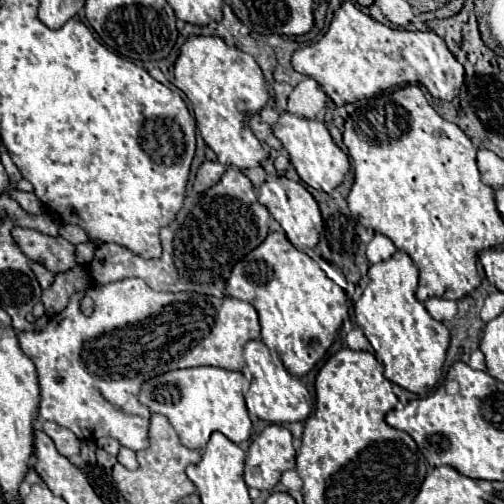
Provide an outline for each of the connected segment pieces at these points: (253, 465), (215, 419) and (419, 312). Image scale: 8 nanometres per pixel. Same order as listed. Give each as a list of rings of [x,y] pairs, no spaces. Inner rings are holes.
[[[268,425],[252,443],[246,455],[244,481],[248,487],[270,491],[280,481],[280,475],[294,469],[292,435],[286,427]]]
[[[220,367],[174,369],[142,383],[138,401],[152,413],[168,417],[180,441],[188,449],[202,449],[214,431],[224,433],[232,443],[242,443],[252,435],[252,423],[242,395],[244,375]]]
[[[396,251],[392,259],[370,265],[368,277],[368,287],[354,303],[356,325],[364,331],[376,351],[376,357],[384,363],[384,375],[402,389],[424,397],[434,389],[442,375],[450,331],[444,323],[432,319],[424,305],[416,299],[418,267],[408,253]]]

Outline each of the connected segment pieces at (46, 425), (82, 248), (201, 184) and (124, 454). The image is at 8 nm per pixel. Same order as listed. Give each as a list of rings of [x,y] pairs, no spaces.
[[[44,421],[42,431],[54,441],[58,453],[62,453],[64,457],[72,457],[72,455],[80,453],[80,441],[70,429],[66,429],[58,423],[52,423],[52,421]]]
[[[80,243],[76,245],[76,261],[78,265],[88,265],[94,257],[94,245],[90,243]]]
[[[204,161],[200,165],[200,169],[196,171],[196,179],[194,179],[194,191],[196,193],[204,193],[206,189],[210,189],[212,185],[216,185],[220,181],[220,177],[224,175],[224,165],[220,165],[218,161]]]
[[[122,447],[122,449],[120,449],[120,453],[118,453],[118,461],[120,461],[126,469],[130,469],[130,471],[138,467],[136,453],[134,453],[134,451],[130,451],[130,449],[126,449],[126,447]]]

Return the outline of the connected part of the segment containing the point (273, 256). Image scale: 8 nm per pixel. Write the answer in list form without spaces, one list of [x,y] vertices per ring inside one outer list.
[[[274,231],[268,233],[262,245],[258,245],[254,251],[246,255],[246,261],[242,259],[238,261],[238,265],[234,265],[230,281],[226,281],[226,295],[254,305],[260,317],[262,341],[268,345],[270,351],[278,353],[290,375],[302,377],[326,355],[326,351],[334,343],[336,333],[342,321],[348,316],[348,309],[353,303],[348,294],[354,292],[353,287],[353,284],[348,285],[346,289],[338,287],[334,281],[326,277],[326,273],[318,267],[318,263],[310,259],[306,253],[298,251],[282,231]]]

